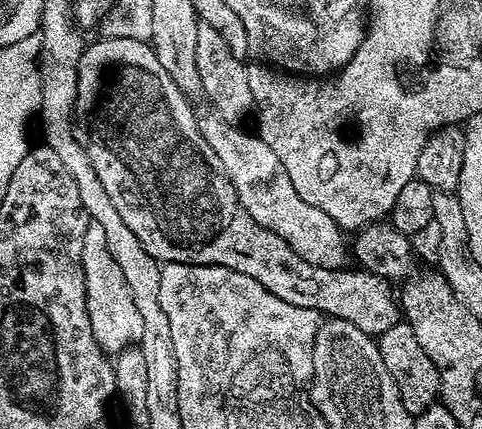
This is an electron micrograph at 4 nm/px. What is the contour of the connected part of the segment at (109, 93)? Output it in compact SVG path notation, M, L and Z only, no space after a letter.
M110 34L104 35L104 37L104 40L95 40L92 44L90 41L81 54L77 98L73 113L75 137L77 142L81 142L81 150L85 150L85 154L89 154L89 162L93 162L93 170L97 170L97 178L101 178L101 186L105 186L105 194L109 194L109 202L113 202L113 206L117 209L117 214L121 214L125 226L129 226L129 230L133 230L133 234L137 234L137 242L141 242L141 246L145 246L145 250L154 260L163 264L225 266L229 270L237 270L237 274L245 274L247 277L253 278L253 282L261 282L261 286L265 290L269 290L269 294L277 294L277 298L281 298L281 302L289 302L289 306L318 310L327 318L348 320L353 322L353 326L357 326L357 330L365 330L365 334L376 338L385 334L385 330L401 323L401 304L390 280L383 280L377 274L362 270L347 272L348 270L338 268L313 266L313 262L305 262L305 258L298 256L289 246L289 242L285 242L285 238L281 238L273 230L257 223L249 214L249 210L245 210L245 206L241 206L241 202L237 198L237 190L233 186L229 174L225 174L225 166L221 166L221 162L217 158L217 154L213 154L209 142L205 142L198 123L194 119L192 121L186 120L188 93L179 88L177 82L173 82L173 78L169 78L169 70L165 70L165 66L161 66L161 62L157 62L155 49L148 41L137 38L125 38Z

